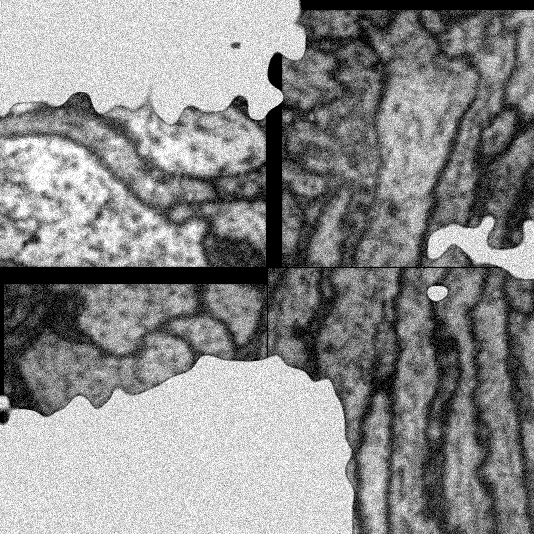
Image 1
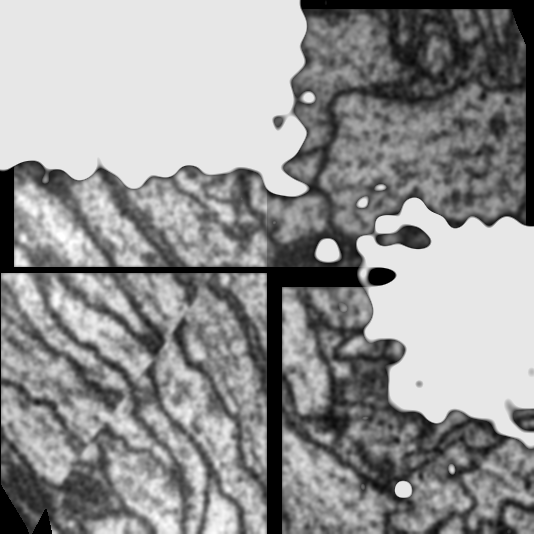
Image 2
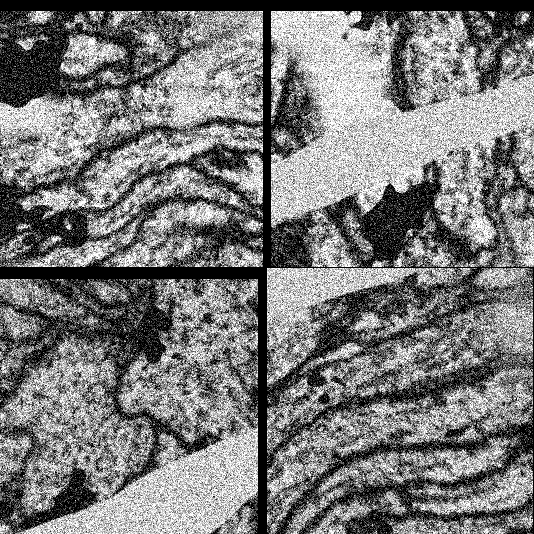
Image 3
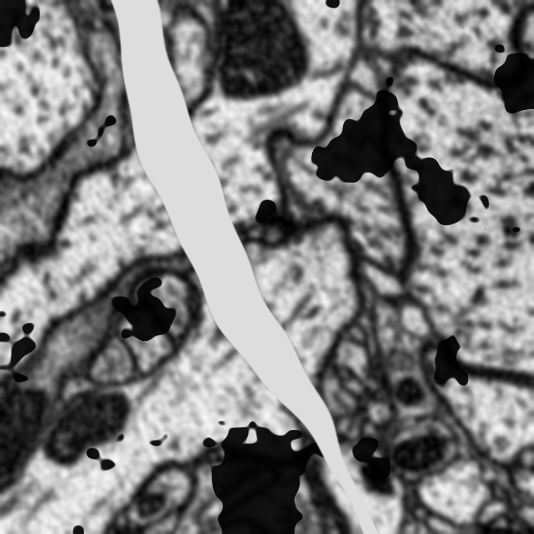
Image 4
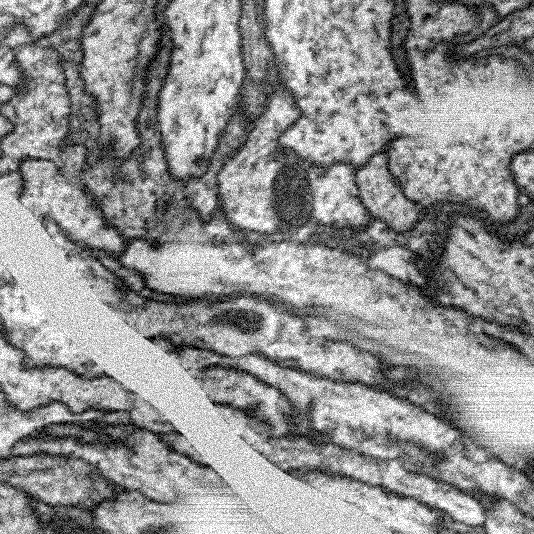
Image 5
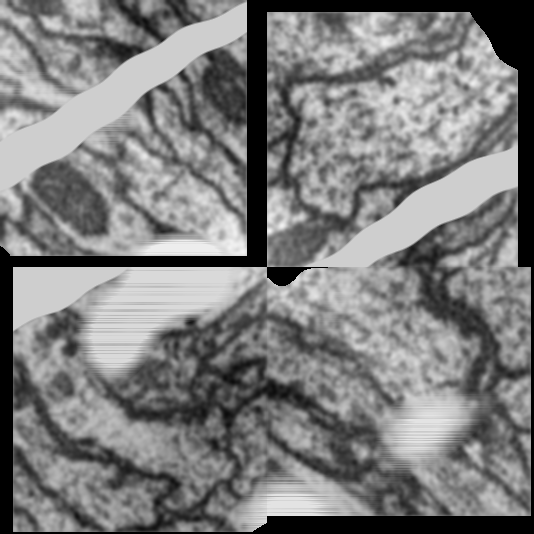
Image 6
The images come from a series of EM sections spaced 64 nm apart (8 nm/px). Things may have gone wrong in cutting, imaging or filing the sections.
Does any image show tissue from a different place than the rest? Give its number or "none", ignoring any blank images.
4

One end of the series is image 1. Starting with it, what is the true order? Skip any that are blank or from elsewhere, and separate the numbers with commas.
1, 3, 2, 5, 6

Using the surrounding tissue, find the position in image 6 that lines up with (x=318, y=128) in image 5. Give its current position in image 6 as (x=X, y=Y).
(x=336, y=186)

